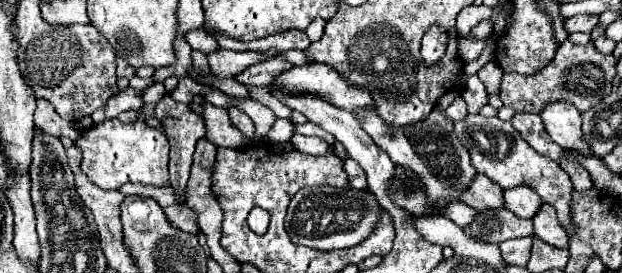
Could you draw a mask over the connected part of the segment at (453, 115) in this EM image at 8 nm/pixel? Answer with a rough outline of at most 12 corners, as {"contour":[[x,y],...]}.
{"contour":[[460,96],[446,108],[450,120],[462,120],[468,114]]}

